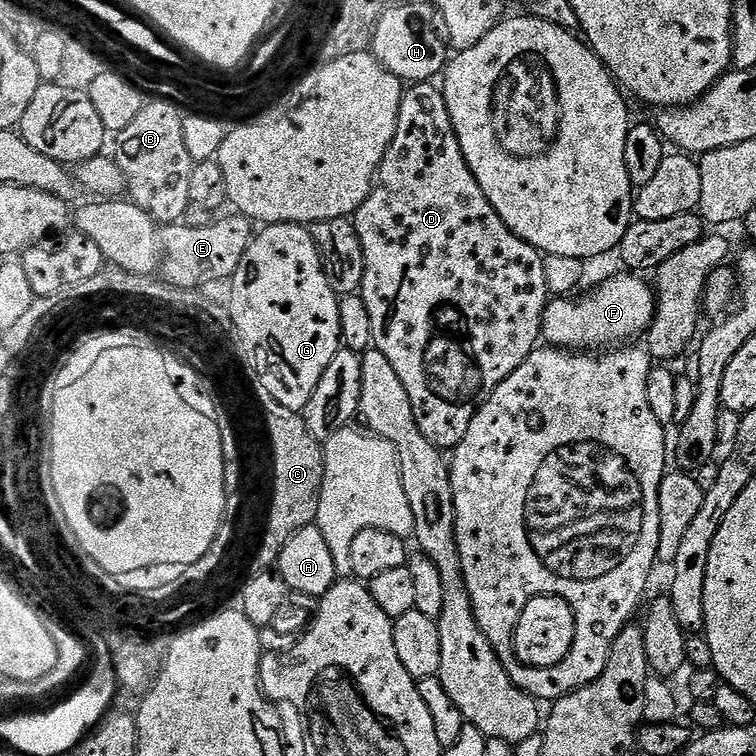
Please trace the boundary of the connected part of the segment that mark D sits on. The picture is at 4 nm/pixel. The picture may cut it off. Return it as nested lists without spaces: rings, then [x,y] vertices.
[[[416,82],[405,91],[402,106],[398,110],[398,126],[394,130],[394,142],[386,150],[376,172],[376,183],[372,185],[372,193],[362,202],[356,211],[354,223],[358,230],[358,238],[362,242],[364,255],[364,277],[358,295],[366,302],[366,310],[370,310],[370,326],[372,327],[372,343],[394,366],[398,378],[402,378],[402,386],[406,386],[406,395],[410,397],[410,406],[414,406],[414,418],[418,422],[418,430],[430,438],[435,448],[455,450],[466,438],[466,430],[470,430],[470,422],[480,409],[486,397],[526,358],[535,352],[542,340],[544,311],[550,303],[546,273],[543,269],[545,257],[534,246],[530,246],[522,238],[518,238],[502,222],[502,218],[490,206],[486,194],[478,186],[466,158],[462,154],[462,146],[456,137],[454,126],[450,122],[450,110],[446,106],[443,91],[432,82]]]

